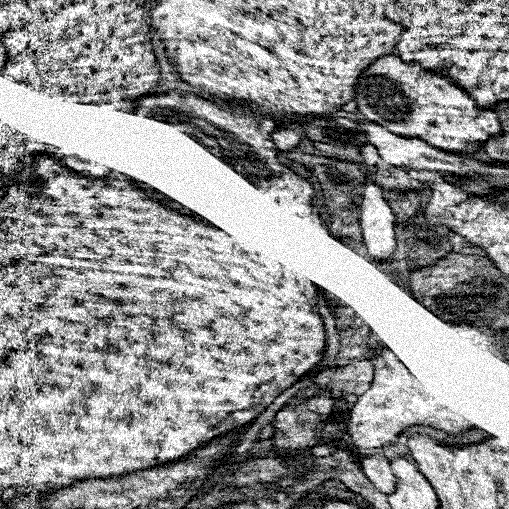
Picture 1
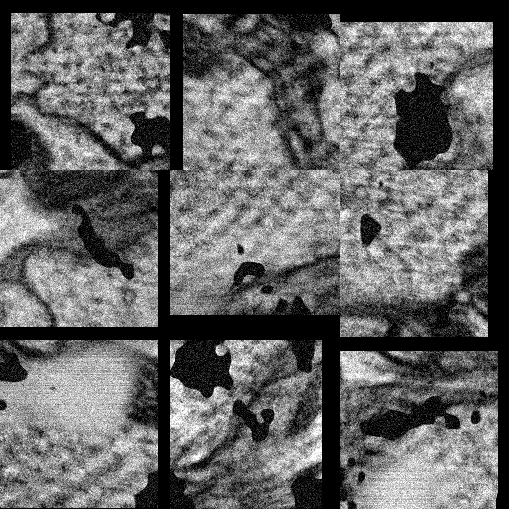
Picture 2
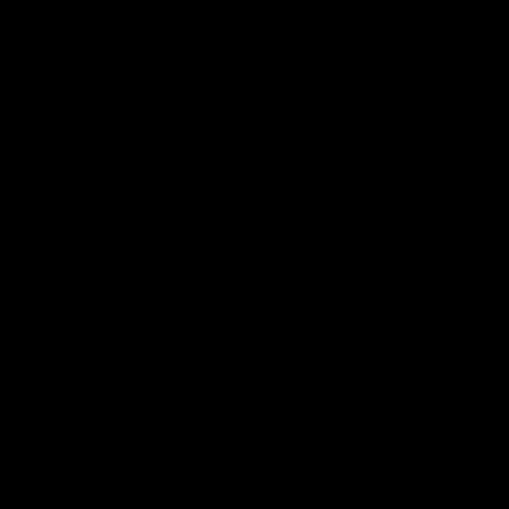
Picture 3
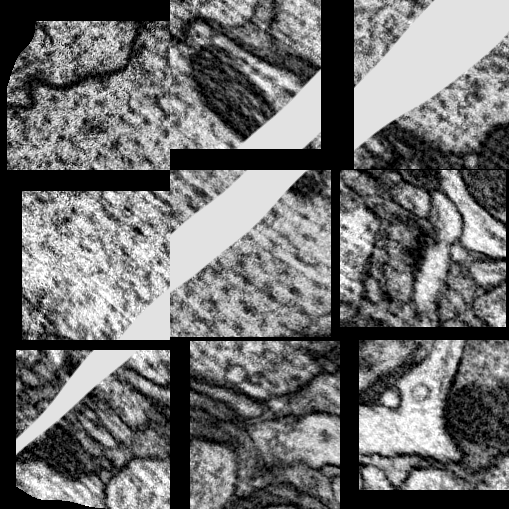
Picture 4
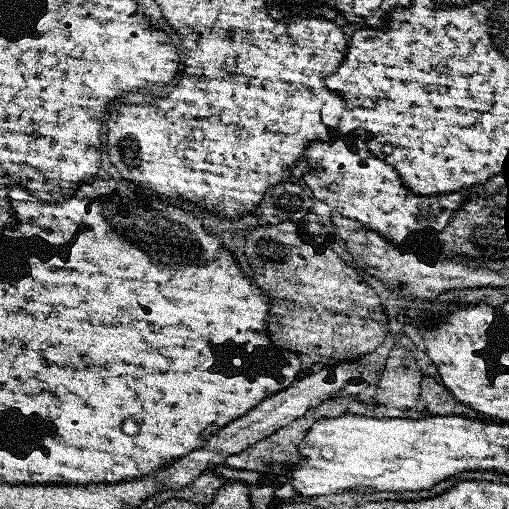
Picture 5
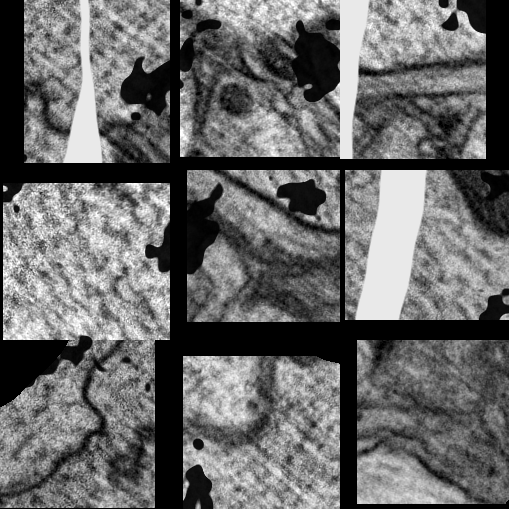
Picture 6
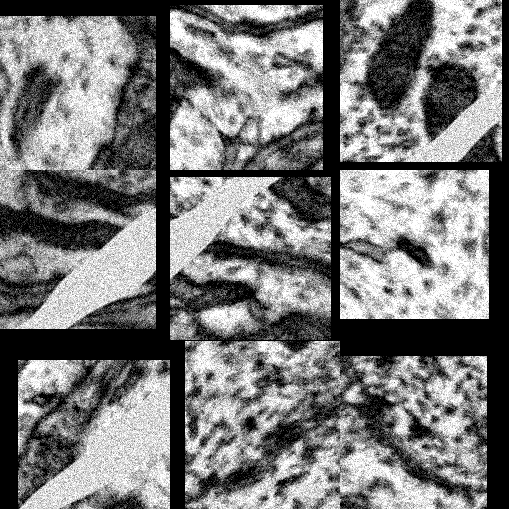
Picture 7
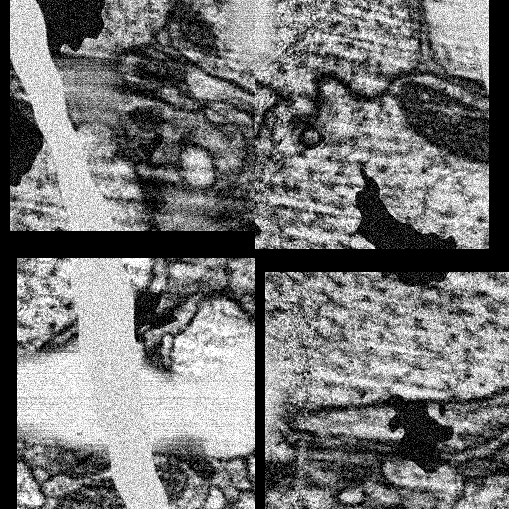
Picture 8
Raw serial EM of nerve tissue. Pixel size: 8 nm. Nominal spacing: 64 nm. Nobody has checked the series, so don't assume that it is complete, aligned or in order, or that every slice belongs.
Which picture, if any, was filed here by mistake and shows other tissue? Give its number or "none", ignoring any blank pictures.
7

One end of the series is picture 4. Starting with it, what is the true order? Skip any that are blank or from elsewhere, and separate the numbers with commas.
4, 2, 1, 8, 6, 5

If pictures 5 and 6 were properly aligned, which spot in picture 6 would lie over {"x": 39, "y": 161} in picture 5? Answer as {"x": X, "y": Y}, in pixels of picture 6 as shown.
{"x": 72, "y": 88}

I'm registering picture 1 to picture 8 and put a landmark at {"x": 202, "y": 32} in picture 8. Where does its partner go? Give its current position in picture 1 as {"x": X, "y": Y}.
{"x": 391, "y": 98}

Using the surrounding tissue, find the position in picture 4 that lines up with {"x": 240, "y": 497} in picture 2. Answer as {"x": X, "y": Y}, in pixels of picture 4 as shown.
{"x": 270, "y": 452}

